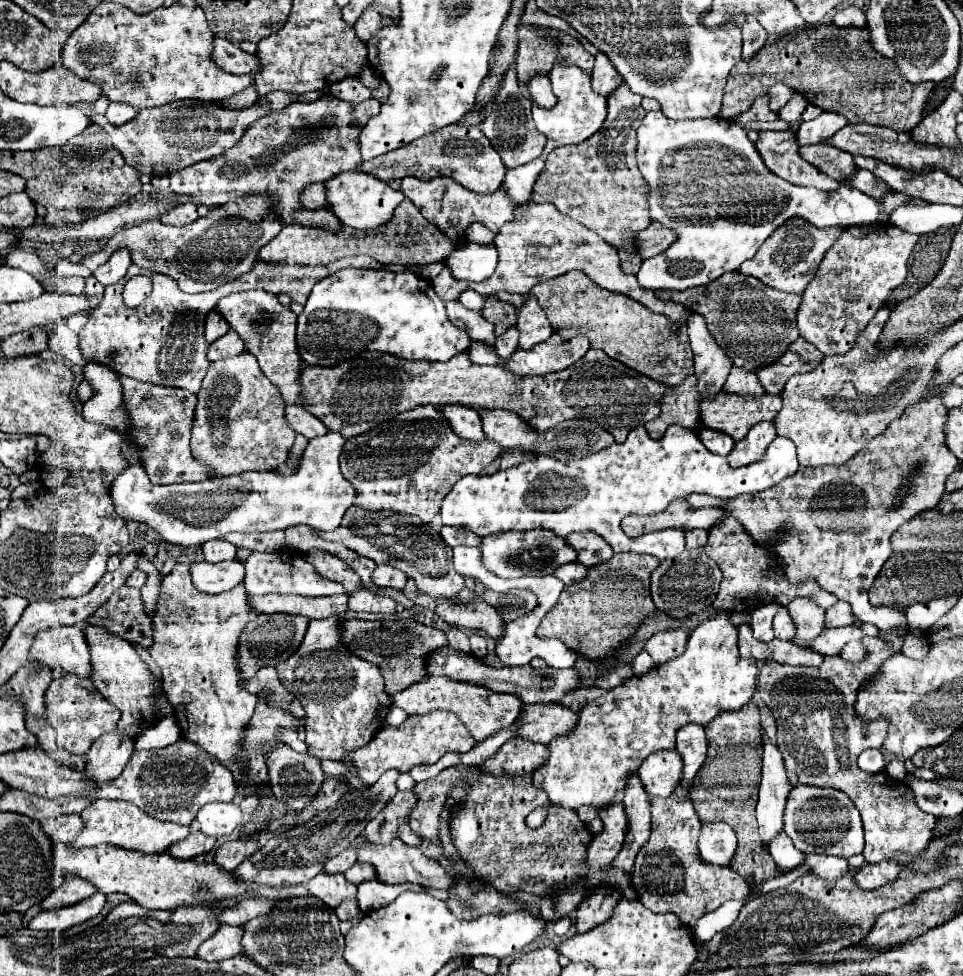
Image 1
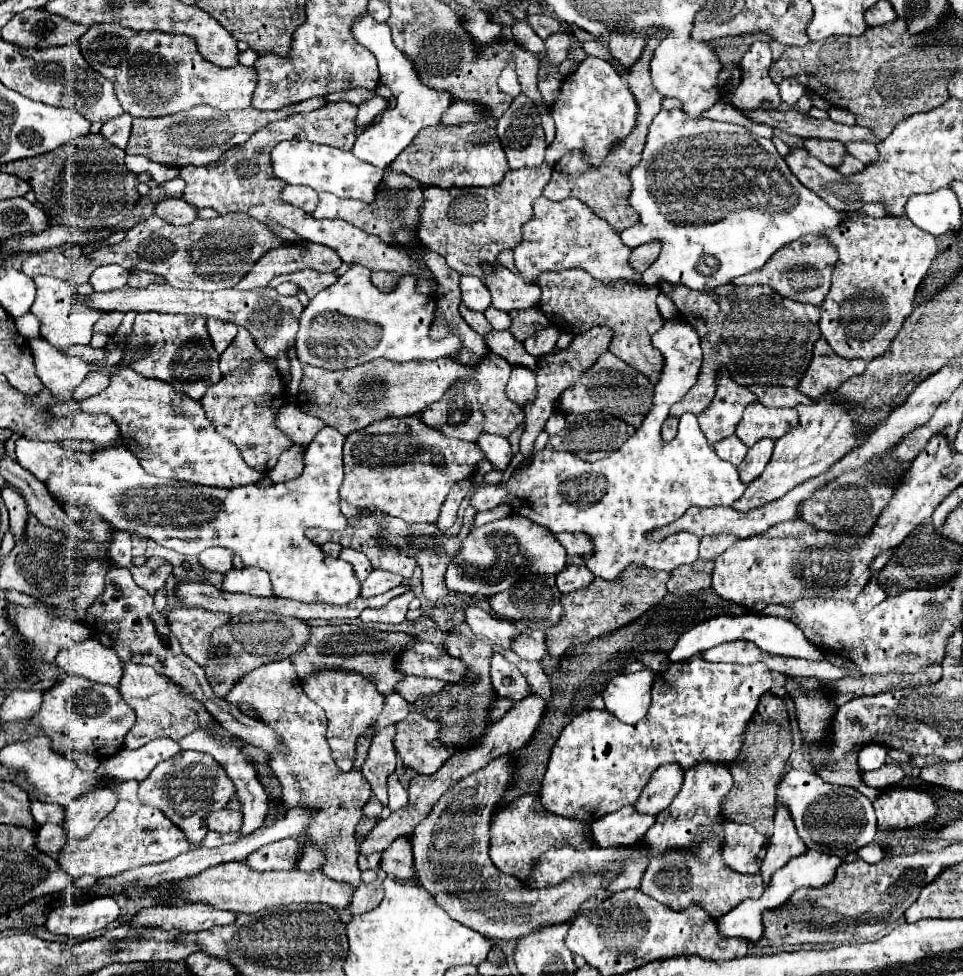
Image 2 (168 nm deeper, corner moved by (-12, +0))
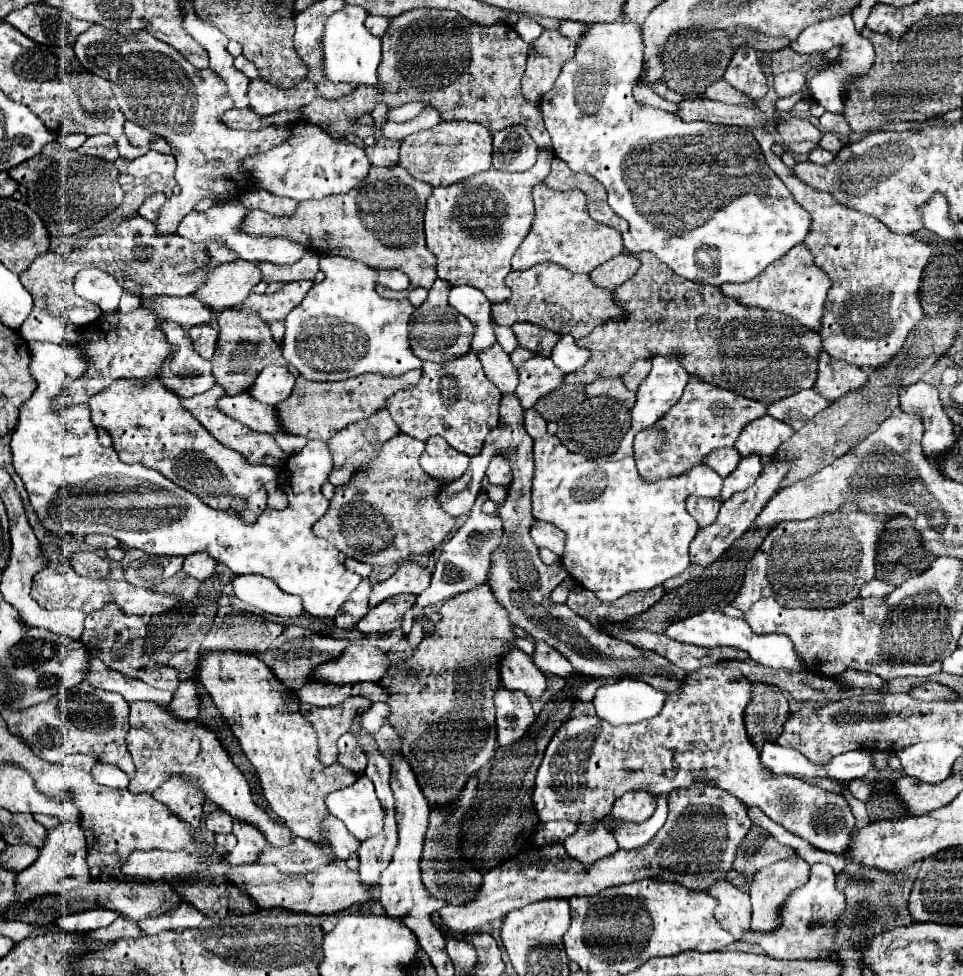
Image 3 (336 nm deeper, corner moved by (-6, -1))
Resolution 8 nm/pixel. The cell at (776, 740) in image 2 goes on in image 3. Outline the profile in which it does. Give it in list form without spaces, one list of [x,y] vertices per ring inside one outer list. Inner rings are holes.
[[[769,693],[763,697],[753,697],[745,709],[745,727],[747,735],[753,739],[775,741],[789,713],[787,699],[779,693]]]

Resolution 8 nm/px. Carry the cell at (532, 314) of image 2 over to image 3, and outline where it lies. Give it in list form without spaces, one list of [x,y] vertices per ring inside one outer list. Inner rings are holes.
[[[515,323],[511,329],[517,335],[521,347],[525,347],[525,349],[529,349],[533,353],[545,355],[545,357],[551,355],[553,345],[561,339],[557,333],[547,331],[543,327],[533,327],[531,323]]]

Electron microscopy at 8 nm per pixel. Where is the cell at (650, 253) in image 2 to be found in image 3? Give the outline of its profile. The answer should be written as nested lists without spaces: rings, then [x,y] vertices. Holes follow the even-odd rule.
[[[621,253],[613,259],[609,259],[609,263],[603,263],[601,267],[593,269],[589,273],[589,279],[603,289],[615,289],[617,285],[623,285],[627,279],[631,279],[631,275],[637,273],[637,259],[633,259],[633,255],[629,253]]]

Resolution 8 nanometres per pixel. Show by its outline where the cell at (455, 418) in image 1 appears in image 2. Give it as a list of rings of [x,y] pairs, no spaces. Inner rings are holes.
[[[483,432],[483,434],[479,434],[477,444],[479,444],[479,448],[485,452],[487,460],[489,460],[495,468],[503,470],[505,466],[511,464],[513,452],[511,452],[511,444],[509,444],[507,438],[495,436],[495,434],[489,434],[489,432],[487,432],[487,434]]]

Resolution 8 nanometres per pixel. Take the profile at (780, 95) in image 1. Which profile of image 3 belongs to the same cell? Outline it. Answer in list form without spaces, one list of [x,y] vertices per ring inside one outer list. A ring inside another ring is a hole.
[[[785,71],[785,73],[775,75],[777,97],[787,97],[801,91],[805,87],[805,81],[807,81],[805,73],[799,73],[799,71]]]

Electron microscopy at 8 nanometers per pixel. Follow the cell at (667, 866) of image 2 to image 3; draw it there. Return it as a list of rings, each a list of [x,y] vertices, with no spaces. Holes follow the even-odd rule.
[[[727,879],[715,883],[709,889],[719,905],[715,909],[715,919],[721,923],[725,931],[729,931],[735,939],[743,939],[743,933],[749,929],[751,921],[751,903],[747,891],[737,891]]]

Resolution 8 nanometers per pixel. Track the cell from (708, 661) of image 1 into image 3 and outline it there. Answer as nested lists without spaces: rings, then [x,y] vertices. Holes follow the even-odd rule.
[[[701,667],[685,679],[685,687],[679,695],[669,695],[661,715],[637,723],[637,725],[621,725],[613,727],[597,717],[575,717],[565,721],[551,743],[547,745],[545,757],[539,765],[535,791],[533,791],[533,807],[541,821],[557,821],[567,819],[573,823],[597,823],[609,815],[617,797],[627,791],[647,791],[651,795],[667,795],[673,789],[689,787],[697,775],[705,775],[709,779],[717,779],[717,785],[727,793],[741,799],[747,807],[761,807],[767,817],[775,823],[783,825],[787,831],[797,833],[801,839],[809,841],[813,847],[821,851],[841,853],[841,845],[833,837],[835,831],[853,831],[855,817],[847,799],[841,793],[831,793],[821,787],[809,785],[803,779],[793,779],[783,775],[781,779],[765,779],[761,775],[757,763],[757,751],[747,739],[747,731],[743,725],[743,711],[751,701],[751,681],[743,677],[739,669],[725,667]]]

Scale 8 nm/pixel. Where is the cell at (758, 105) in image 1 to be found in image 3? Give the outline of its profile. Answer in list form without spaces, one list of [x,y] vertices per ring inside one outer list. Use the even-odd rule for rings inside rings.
[[[747,45],[735,51],[723,79],[751,99],[763,99],[767,93],[767,79],[759,67],[759,53]]]

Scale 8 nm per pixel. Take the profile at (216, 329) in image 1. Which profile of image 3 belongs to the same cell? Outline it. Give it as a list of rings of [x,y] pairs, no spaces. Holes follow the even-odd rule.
[[[209,325],[189,327],[187,335],[193,341],[193,349],[203,359],[211,359],[213,357],[213,351],[215,351],[215,345],[217,345],[217,329],[215,327],[209,327]]]

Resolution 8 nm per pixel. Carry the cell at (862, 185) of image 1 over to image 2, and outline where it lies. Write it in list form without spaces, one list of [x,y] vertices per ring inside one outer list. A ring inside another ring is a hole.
[[[847,156],[845,160],[843,160],[843,164],[837,168],[841,174],[845,174],[845,176],[851,176],[851,174],[857,174],[857,172],[863,172],[863,162],[859,162],[859,160],[855,160],[855,158],[851,158],[851,156]]]

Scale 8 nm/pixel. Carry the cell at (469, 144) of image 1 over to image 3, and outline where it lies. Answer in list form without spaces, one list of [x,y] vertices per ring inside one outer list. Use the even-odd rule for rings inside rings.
[[[449,121],[439,123],[433,129],[409,135],[401,143],[399,165],[405,167],[415,179],[427,181],[433,187],[453,185],[461,179],[487,171],[491,163],[491,133],[481,123],[471,121]]]

